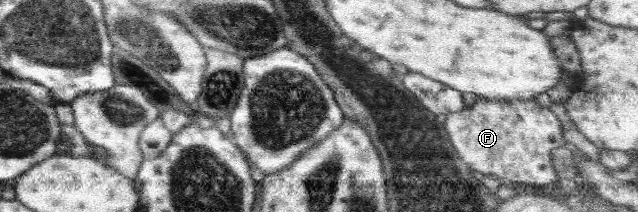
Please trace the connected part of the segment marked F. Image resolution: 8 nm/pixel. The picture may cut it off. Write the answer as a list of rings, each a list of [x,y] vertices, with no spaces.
[[[480,97],[469,108],[465,107],[459,112],[447,113],[441,120],[445,122],[445,130],[460,160],[470,169],[484,175],[495,176],[501,184],[507,185],[522,182],[542,187],[559,180],[557,171],[553,167],[551,152],[565,147],[563,128],[549,107],[541,106],[535,99],[498,101]]]

